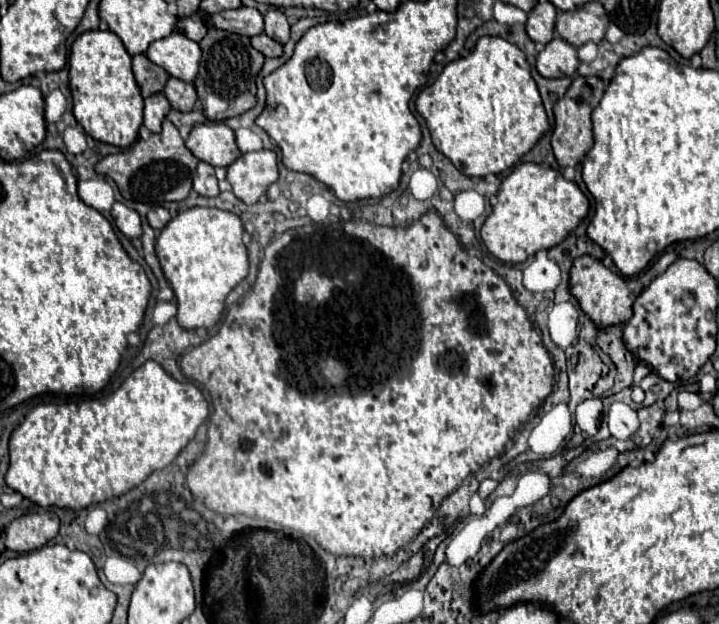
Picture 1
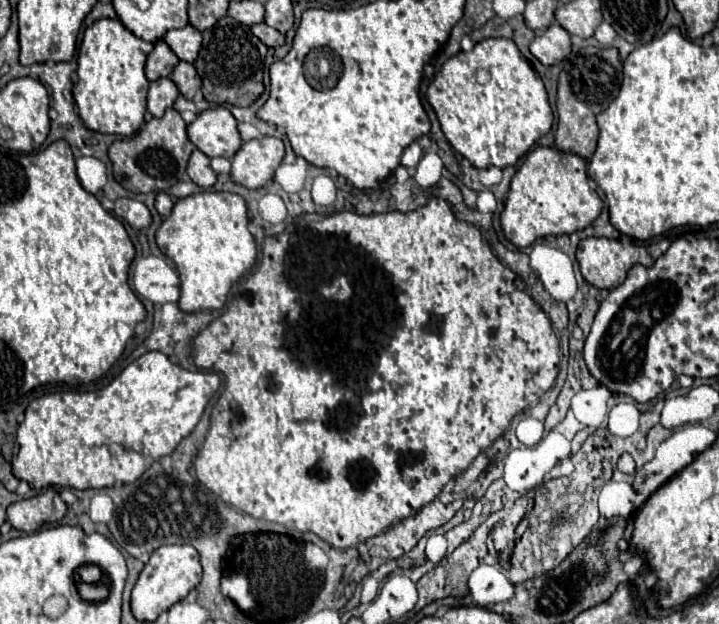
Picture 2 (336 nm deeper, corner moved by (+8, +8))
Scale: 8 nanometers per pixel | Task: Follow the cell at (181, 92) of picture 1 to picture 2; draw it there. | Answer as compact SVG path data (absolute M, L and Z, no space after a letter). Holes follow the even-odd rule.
M178 62L170 78L178 86L180 94L184 94L188 100L192 100L200 88L200 76L196 74L196 68L190 62Z

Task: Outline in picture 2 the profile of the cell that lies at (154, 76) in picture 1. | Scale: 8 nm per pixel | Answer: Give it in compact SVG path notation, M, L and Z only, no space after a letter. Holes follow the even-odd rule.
M160 40L154 44L154 50L150 52L150 56L146 60L146 78L158 80L158 78L170 76L178 62L180 62L178 56L168 48L168 44L164 40Z

